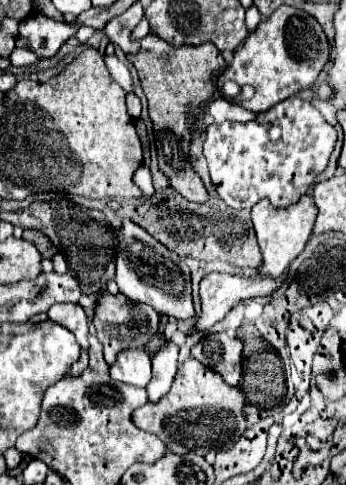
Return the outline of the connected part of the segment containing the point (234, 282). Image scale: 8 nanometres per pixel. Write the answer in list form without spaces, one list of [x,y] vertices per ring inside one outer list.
[[[208,273],[200,281],[200,299],[202,299],[202,317],[198,319],[198,329],[210,329],[216,325],[236,303],[250,297],[270,295],[282,287],[286,275],[280,279],[268,277],[242,277],[228,273]]]

